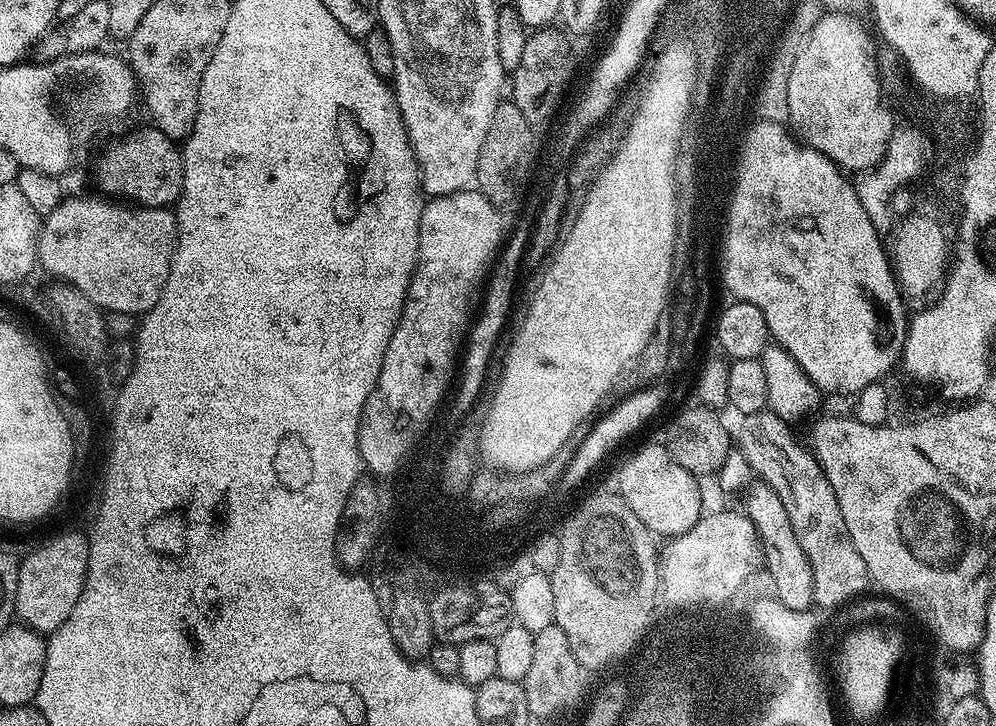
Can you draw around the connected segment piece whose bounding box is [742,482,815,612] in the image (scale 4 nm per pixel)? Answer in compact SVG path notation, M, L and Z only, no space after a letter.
M754 484L747 489L748 497L745 498L742 508L760 539L760 551L763 552L762 568L768 571L768 576L772 579L772 588L776 591L773 592L775 599L795 612L808 612L813 607L815 598L814 570L811 569L810 558L806 556L806 551L794 534L790 517L786 514L781 499L768 484Z

